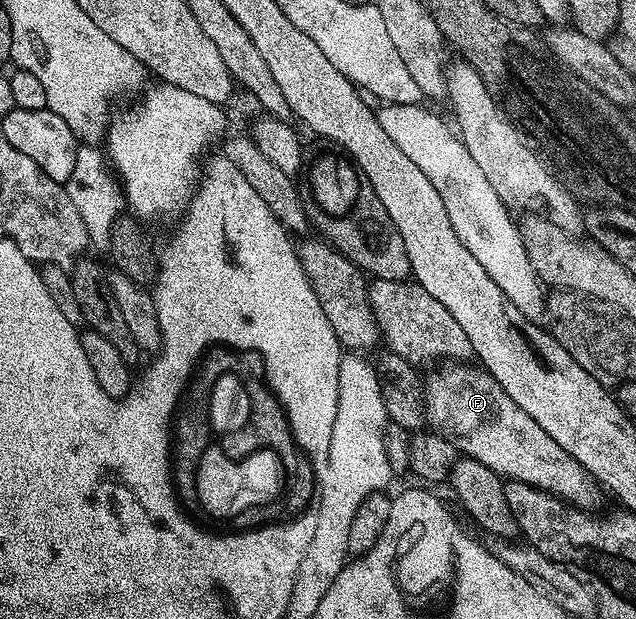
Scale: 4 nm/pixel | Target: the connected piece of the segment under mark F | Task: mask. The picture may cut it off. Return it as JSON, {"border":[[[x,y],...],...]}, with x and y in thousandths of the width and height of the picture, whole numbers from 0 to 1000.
{"border":[[[698,588],[686,596],[692,595],[665,612],[670,682],[684,700],[714,717],[728,738],[752,743],[794,775],[833,782],[912,824],[939,822],[953,798],[934,767],[855,696],[840,672],[821,666],[777,607],[748,588]]]}

